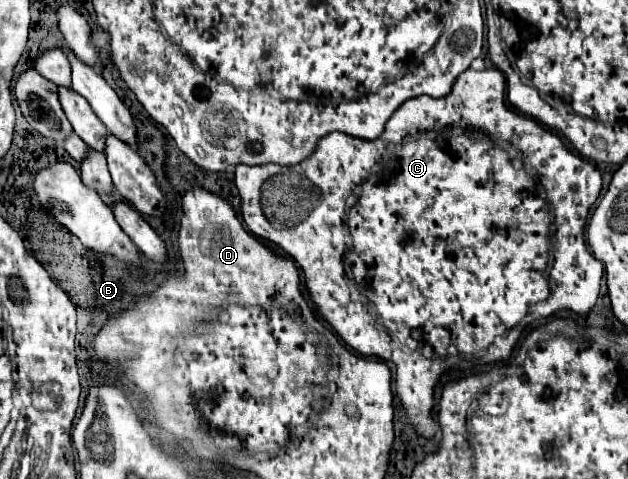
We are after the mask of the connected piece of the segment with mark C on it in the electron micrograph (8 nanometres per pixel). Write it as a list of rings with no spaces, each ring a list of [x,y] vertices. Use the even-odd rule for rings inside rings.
[[[466,69],[454,81],[454,87],[448,93],[448,97],[434,99],[434,97],[428,97],[428,95],[420,95],[420,97],[408,99],[404,105],[400,105],[392,113],[390,121],[386,123],[386,129],[374,141],[362,141],[362,139],[356,139],[356,137],[346,137],[346,133],[330,133],[330,135],[322,137],[316,143],[316,149],[314,149],[314,153],[310,157],[306,157],[304,161],[300,161],[296,165],[290,165],[290,167],[288,165],[284,167],[284,165],[278,165],[278,163],[266,163],[266,165],[258,165],[258,167],[238,165],[234,169],[234,185],[236,185],[238,195],[240,195],[240,213],[242,213],[244,221],[246,221],[246,227],[250,229],[250,233],[254,233],[258,239],[264,239],[264,241],[280,247],[302,269],[308,295],[310,295],[310,299],[314,303],[316,317],[326,321],[336,331],[336,335],[342,337],[344,343],[350,345],[356,353],[360,353],[364,357],[380,357],[380,359],[396,363],[396,395],[398,395],[398,399],[400,399],[400,403],[402,403],[402,407],[406,411],[408,423],[424,439],[432,439],[436,435],[436,431],[438,431],[438,425],[432,419],[432,409],[434,409],[434,387],[438,385],[440,377],[451,368],[461,371],[470,368],[470,365],[467,365],[467,361],[456,362],[455,357],[452,357],[452,355],[457,355],[460,352],[470,354],[474,351],[474,345],[476,344],[482,349],[488,347],[484,351],[484,357],[481,360],[482,364],[506,362],[509,360],[512,350],[522,334],[521,327],[516,325],[530,313],[532,305],[536,305],[540,301],[546,301],[554,309],[552,313],[556,313],[556,311],[572,311],[576,315],[586,317],[592,311],[592,307],[594,307],[596,299],[598,299],[600,279],[602,279],[604,267],[602,267],[602,263],[598,259],[595,259],[590,254],[587,242],[584,241],[584,233],[586,233],[584,229],[586,229],[590,207],[596,203],[596,199],[598,199],[598,195],[602,191],[602,175],[600,175],[600,171],[596,169],[594,163],[590,163],[588,159],[582,159],[580,155],[574,155],[554,131],[542,127],[534,119],[528,119],[528,117],[518,115],[512,109],[508,109],[508,105],[506,105],[506,81],[504,81],[504,75],[498,69],[484,69],[484,71]],[[514,143],[516,149],[520,151],[520,159],[528,159],[532,163],[532,169],[538,171],[540,181],[544,181],[546,197],[534,197],[534,191],[538,187],[534,175],[526,171],[524,161],[514,159],[510,149],[506,149],[506,147],[512,147]],[[358,185],[360,185],[360,193],[358,193],[356,205],[350,207],[350,193]],[[550,205],[554,207],[554,217],[556,217],[556,227],[558,229],[556,229],[556,235],[552,237],[552,243],[556,247],[556,255],[554,255],[554,263],[552,263],[552,269],[550,269],[550,281],[546,281],[546,261],[550,261]],[[344,253],[346,253],[346,265],[348,265],[350,279],[354,279],[354,285],[356,285],[358,293],[366,299],[368,307],[372,311],[376,311],[378,317],[368,313],[366,303],[352,299],[352,293],[354,293],[352,287],[354,285],[346,277],[346,271],[344,271]],[[410,343],[414,343],[414,347],[424,357],[418,351],[404,351],[402,349],[402,345],[408,347]]]

